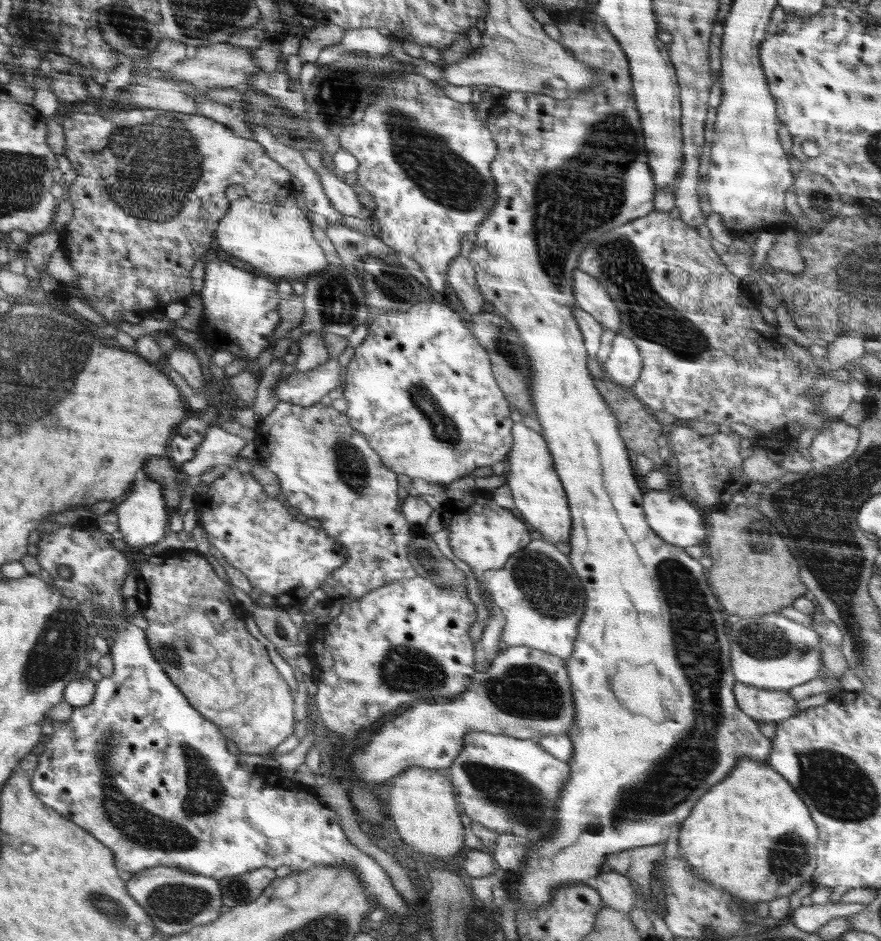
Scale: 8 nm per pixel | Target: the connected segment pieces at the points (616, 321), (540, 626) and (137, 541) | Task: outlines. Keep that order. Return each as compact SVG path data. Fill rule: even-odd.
M576 268L572 273L572 288L576 307L592 315L605 329L620 332L620 314L596 278Z
M544 539L531 540L529 546L510 555L502 568L483 571L480 578L484 580L483 586L490 590L492 600L505 616L500 638L504 648L524 645L557 656L564 664L568 663L578 635L578 621L584 615L586 607L584 588L568 555L564 555L554 544Z
M140 475L133 482L132 492L128 494L128 498L114 510L118 516L119 530L123 534L123 540L126 542L126 548L130 554L134 555L144 549L147 544L153 545L164 538L169 511L161 484Z

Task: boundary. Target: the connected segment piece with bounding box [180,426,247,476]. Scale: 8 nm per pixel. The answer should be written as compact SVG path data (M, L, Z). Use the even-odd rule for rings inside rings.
M212 426L206 430L206 438L197 449L194 459L180 468L189 476L201 476L213 468L232 466L239 462L240 451L246 446L244 438L228 433L219 426Z

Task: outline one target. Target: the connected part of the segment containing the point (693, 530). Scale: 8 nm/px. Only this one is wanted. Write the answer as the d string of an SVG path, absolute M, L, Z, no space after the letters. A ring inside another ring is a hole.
M647 490L643 496L643 512L646 523L662 540L686 548L687 546L704 545L708 539L709 531L706 519L702 519L700 512L696 510L690 501L682 498L679 494L670 494L671 491Z

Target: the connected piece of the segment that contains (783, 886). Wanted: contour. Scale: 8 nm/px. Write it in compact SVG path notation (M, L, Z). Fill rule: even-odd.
M740 760L722 784L716 784L706 792L692 808L690 816L682 822L678 838L682 858L694 870L694 874L721 887L740 902L770 902L774 898L790 896L814 874L817 865L818 827L808 807L784 776L768 763Z

